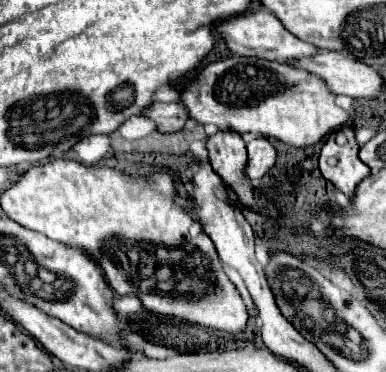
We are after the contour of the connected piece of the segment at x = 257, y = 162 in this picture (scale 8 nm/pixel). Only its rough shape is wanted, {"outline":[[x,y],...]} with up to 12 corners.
{"outline":[[266,137],[248,147],[244,173],[258,181],[272,169],[276,151]]}

